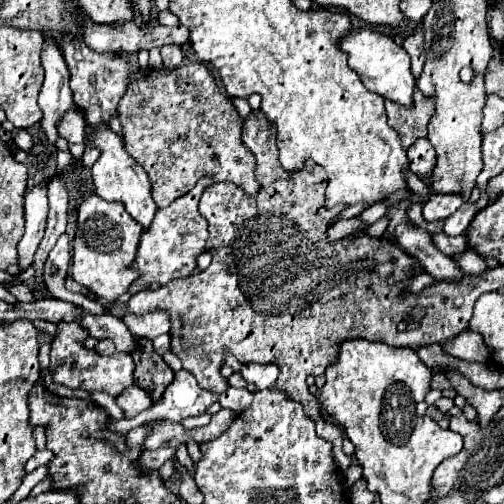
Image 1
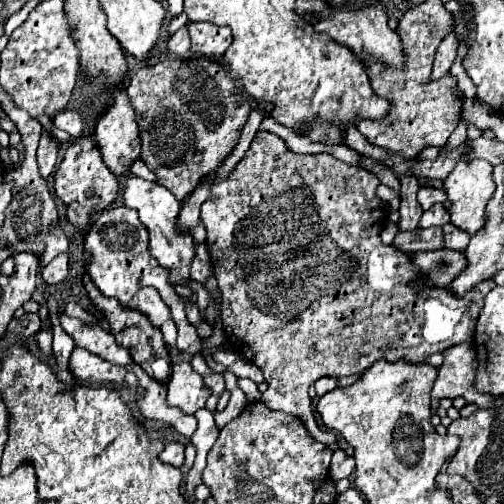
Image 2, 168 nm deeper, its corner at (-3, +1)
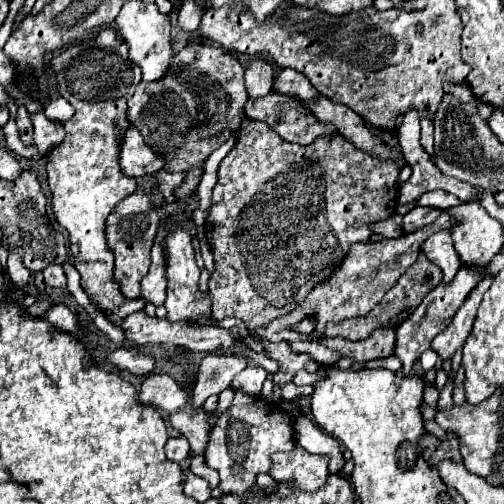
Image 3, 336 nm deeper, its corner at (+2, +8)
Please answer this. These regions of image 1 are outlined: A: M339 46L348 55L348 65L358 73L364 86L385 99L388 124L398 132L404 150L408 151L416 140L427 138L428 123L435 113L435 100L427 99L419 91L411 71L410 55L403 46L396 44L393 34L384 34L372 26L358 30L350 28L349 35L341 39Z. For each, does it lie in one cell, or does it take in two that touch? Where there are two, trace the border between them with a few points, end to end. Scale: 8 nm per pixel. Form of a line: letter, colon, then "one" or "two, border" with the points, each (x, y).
A: two, border (416, 86), (412, 92), (412, 103), (408, 106), (403, 106), (389, 98), (385, 99)

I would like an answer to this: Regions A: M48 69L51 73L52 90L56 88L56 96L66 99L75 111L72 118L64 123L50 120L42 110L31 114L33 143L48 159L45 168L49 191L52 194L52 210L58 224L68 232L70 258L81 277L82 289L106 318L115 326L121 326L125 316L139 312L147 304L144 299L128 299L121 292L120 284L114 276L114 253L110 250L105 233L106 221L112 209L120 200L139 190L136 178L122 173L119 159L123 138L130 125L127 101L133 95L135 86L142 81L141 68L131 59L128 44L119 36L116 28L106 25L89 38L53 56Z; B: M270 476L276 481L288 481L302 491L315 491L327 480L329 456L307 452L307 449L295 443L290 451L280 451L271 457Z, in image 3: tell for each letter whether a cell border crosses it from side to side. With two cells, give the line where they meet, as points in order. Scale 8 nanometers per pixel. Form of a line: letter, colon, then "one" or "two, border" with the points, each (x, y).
A: two, border (63, 123), (63, 138), (46, 155)
B: one

